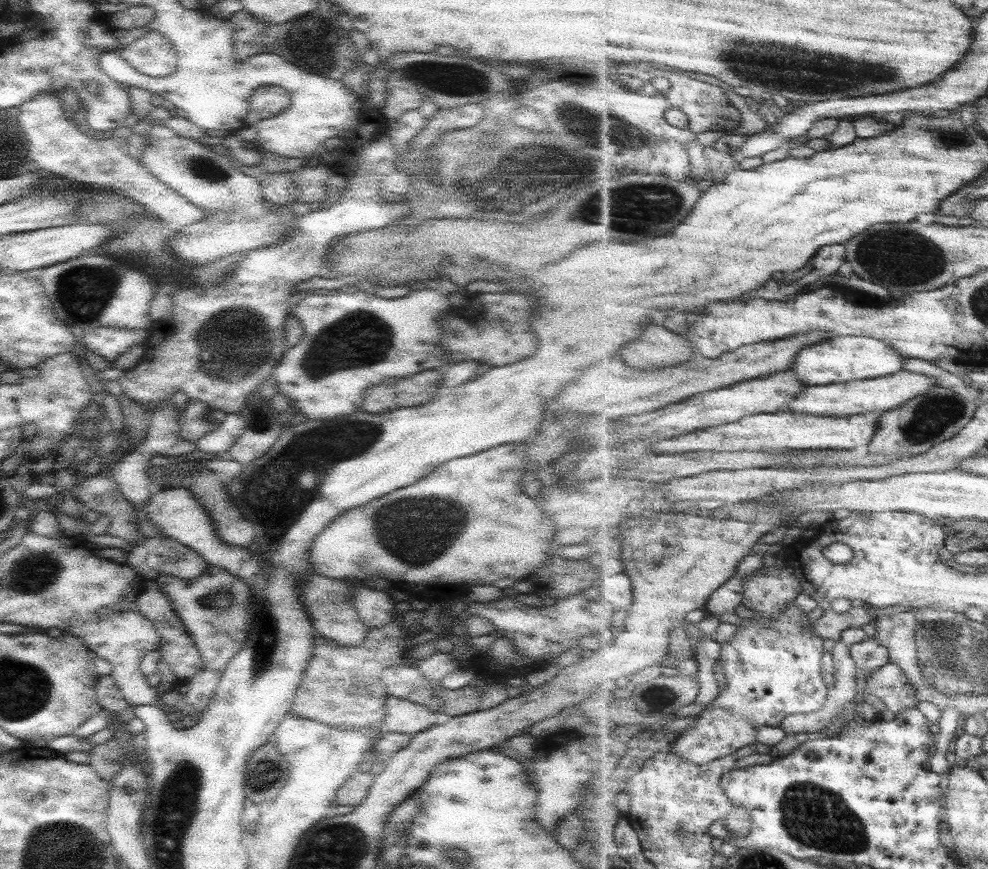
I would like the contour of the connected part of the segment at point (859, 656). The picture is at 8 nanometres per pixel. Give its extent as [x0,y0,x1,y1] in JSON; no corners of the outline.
[851,637,891,675]

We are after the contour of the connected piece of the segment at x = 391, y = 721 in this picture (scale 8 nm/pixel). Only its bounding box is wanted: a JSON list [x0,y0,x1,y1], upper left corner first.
[382,695,438,736]

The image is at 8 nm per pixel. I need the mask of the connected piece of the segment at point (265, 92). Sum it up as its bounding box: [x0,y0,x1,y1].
[246,85,291,125]

